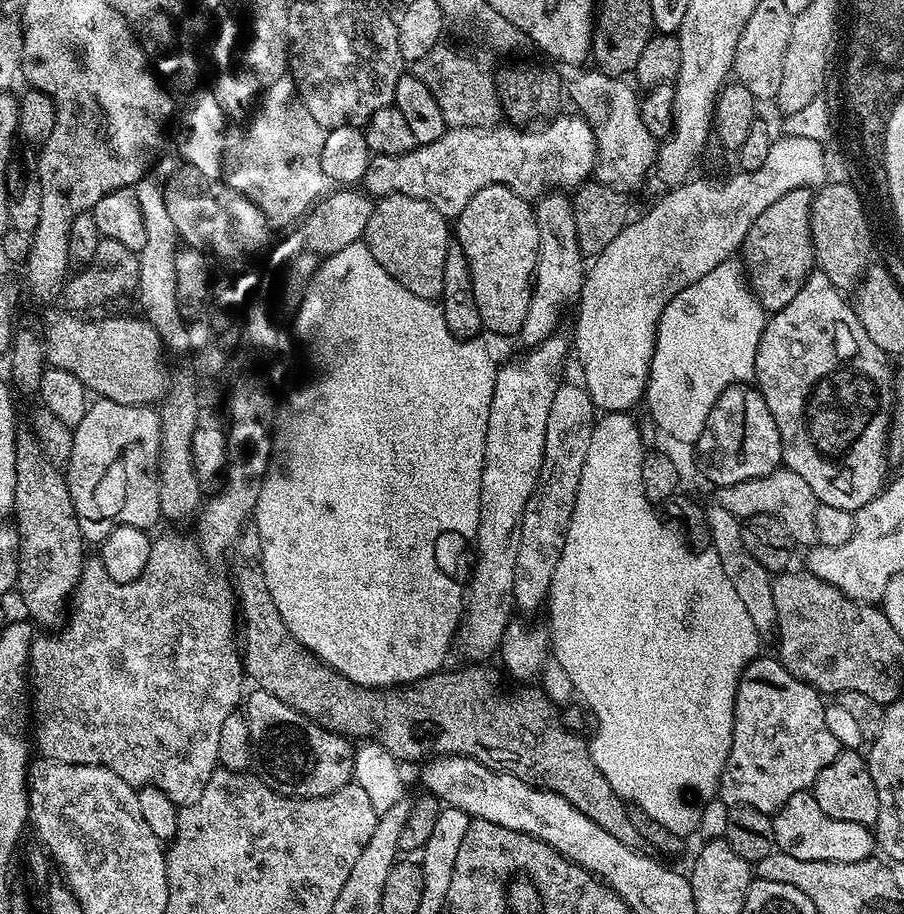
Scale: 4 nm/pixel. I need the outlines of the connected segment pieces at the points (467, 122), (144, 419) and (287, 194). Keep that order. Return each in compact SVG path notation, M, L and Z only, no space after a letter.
M441 42L423 58L414 61L414 74L422 78L430 94L434 94L449 128L494 128L501 123L504 111L500 105L496 76L482 61Z
M93 399L88 405L82 422L72 429L72 449L70 458L66 461L66 479L70 498L74 502L74 514L78 518L78 526L85 541L102 542L116 529L117 526L134 526L152 530L156 523L161 523L162 513L160 511L160 414L155 407L139 404L138 406L122 406L122 402L110 402L109 400Z
M288 74L264 91L255 105L254 116L255 112L256 121L248 133L227 133L222 176L235 193L254 201L262 210L269 229L288 230L303 220L308 209L325 195L322 145L326 142L326 129L314 122Z

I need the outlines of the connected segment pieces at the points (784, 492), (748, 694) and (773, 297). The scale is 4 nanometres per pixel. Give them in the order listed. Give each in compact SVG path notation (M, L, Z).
M779 467L775 472L766 474L762 478L750 478L746 482L731 484L720 488L718 503L725 507L730 514L737 516L741 521L749 520L752 516L769 516L778 518L788 527L793 540L800 546L812 546L817 543L816 537L816 510L818 501L814 490L799 474L794 474L786 467Z
M761 655L759 658L754 659L748 663L746 666L746 670L742 674L742 678L738 682L738 690L736 691L736 701L734 702L734 734L732 735L732 741L730 742L730 754L726 758L726 766L722 770L722 774L720 775L720 787L718 789L718 800L719 803L724 803L724 806L735 806L738 804L745 804L746 806L750 806L754 810L762 810L763 812L769 813L769 814L775 814L776 811L778 811L779 808L784 805L784 803L787 802L787 800L790 799L791 796L794 794L798 794L799 792L803 792L805 790L811 789L812 784L815 782L815 780L818 778L818 774L822 774L822 770L826 770L826 766L830 766L830 762L834 762L834 758L839 754L839 752L842 750L840 743L836 741L834 738L834 734L830 734L830 730L828 727L826 727L826 714L824 713L826 704L825 701L822 699L821 693L816 691L815 688L812 688L810 685L808 685L806 682L802 682L798 678L794 678L794 674L790 674L790 670L786 670L782 665L780 665L779 659L773 658L772 660L768 656Z
M799 188L790 190L790 194L782 194L778 202L766 206L766 210L755 218L745 236L742 267L752 293L758 298L765 313L782 310L782 306L786 306L786 302L791 302L794 294L802 290L814 271L816 248L812 244L810 228L813 195L813 189L810 188Z

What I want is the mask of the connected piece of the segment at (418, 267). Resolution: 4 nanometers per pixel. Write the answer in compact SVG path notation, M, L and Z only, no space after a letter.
M406 194L381 196L373 203L370 222L364 231L363 243L378 258L378 266L390 274L410 294L439 301L442 294L442 270L446 270L446 250L450 243L450 220L430 202L410 198Z

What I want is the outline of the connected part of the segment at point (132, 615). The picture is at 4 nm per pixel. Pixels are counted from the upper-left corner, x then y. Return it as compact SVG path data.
M222 490L215 493L209 500L212 501L209 504L207 501L201 507L194 520L196 540L192 536L179 536L176 532L164 532L160 537L157 535L152 542L150 562L146 562L146 570L142 570L142 574L134 582L125 584L114 582L114 578L106 574L106 566L99 558L85 559L84 572L80 575L78 586L72 594L71 608L67 613L66 623L51 634L37 635L32 642L30 657L30 688L34 693L35 751L37 748L40 751L37 753L45 760L109 768L114 770L114 774L118 774L118 778L122 778L122 782L126 782L131 788L139 790L148 785L157 787L177 806L192 804L200 796L200 791L206 786L213 772L217 771L222 726L226 718L241 707L242 693L245 691L244 684L246 685L242 652L238 647L238 605L229 573L226 571L225 556L249 521L253 519L256 504L250 496L240 494L236 498L236 496L228 496Z

